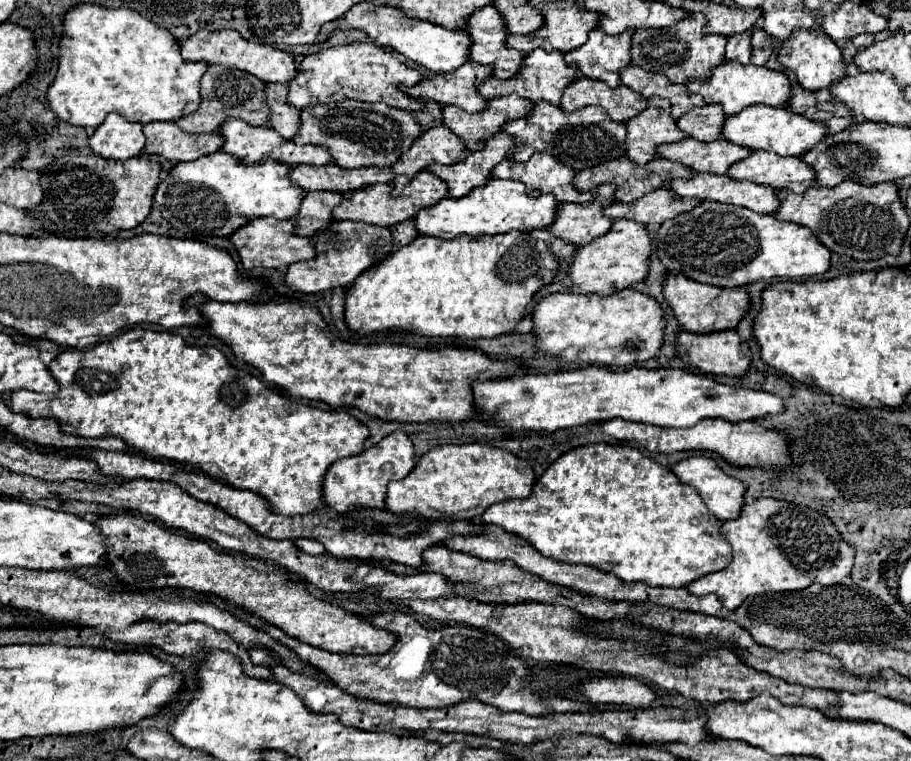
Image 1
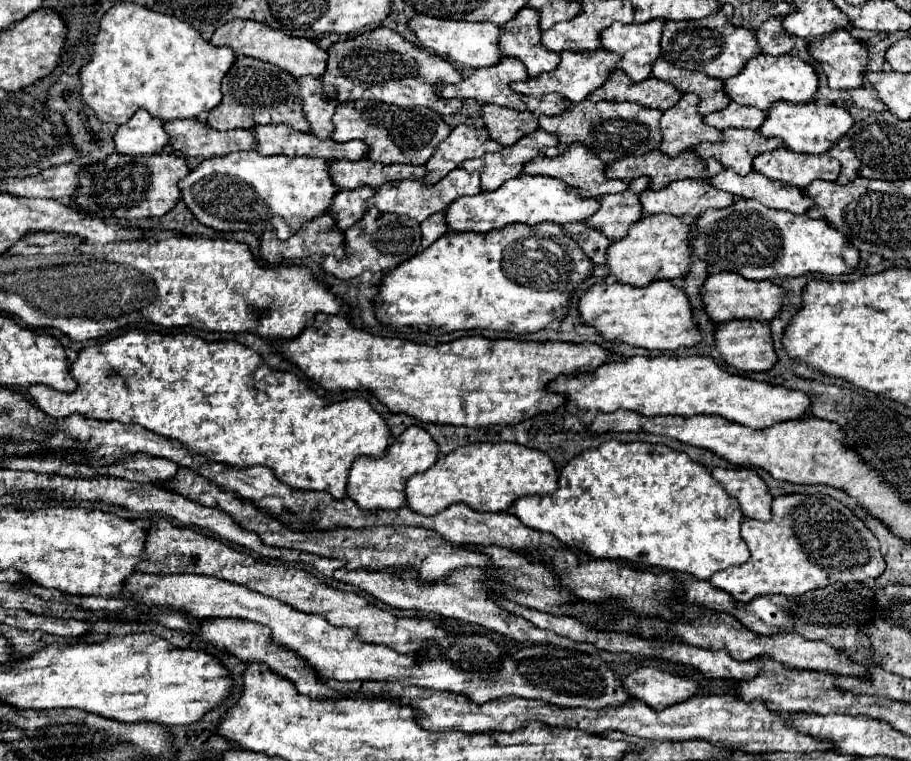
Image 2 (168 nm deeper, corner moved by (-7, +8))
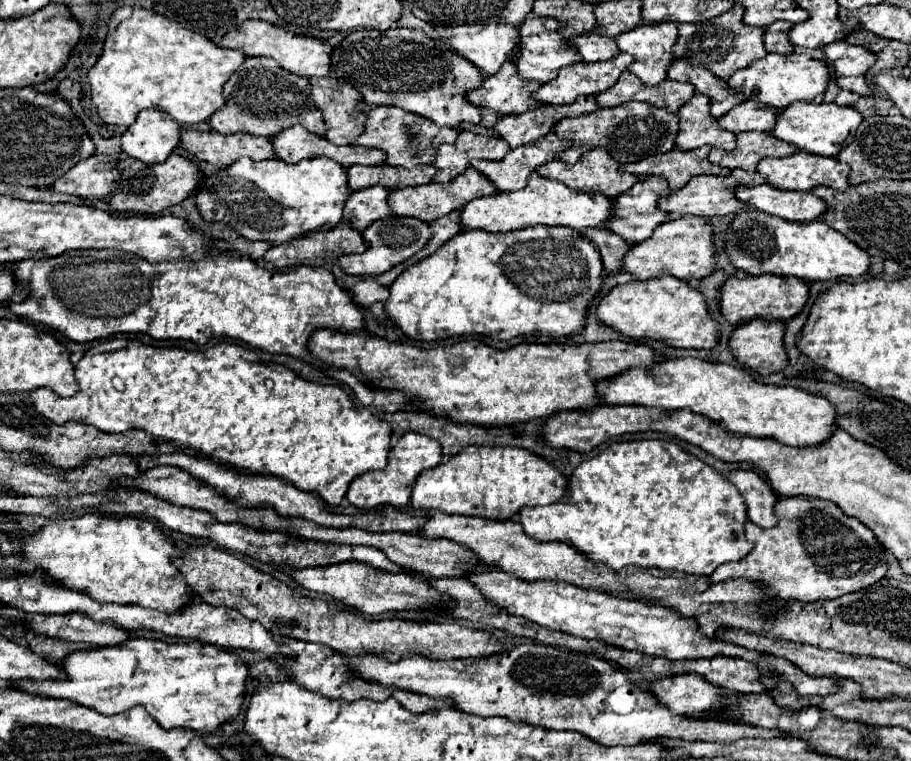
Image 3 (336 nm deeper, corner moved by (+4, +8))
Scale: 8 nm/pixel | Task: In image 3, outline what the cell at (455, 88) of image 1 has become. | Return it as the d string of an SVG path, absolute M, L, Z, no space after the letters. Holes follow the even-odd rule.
M504 62L496 74L484 76L480 88L468 90L466 98L474 106L492 108L498 114L522 114L540 104L530 96L538 86L540 84L534 80L520 80L516 76L516 66Z

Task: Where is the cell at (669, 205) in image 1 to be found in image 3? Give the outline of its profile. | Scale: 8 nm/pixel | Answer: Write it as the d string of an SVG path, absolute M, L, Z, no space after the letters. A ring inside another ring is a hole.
M732 170L730 176L694 176L690 178L690 182L680 188L670 192L666 198L658 200L658 208L666 214L670 214L672 218L676 216L684 216L684 214L694 214L694 216L726 216L726 214L734 214L736 210L744 210L748 208L748 204L740 202L732 190L736 188L736 184L762 184L766 182L760 174L754 172L746 172L746 170Z

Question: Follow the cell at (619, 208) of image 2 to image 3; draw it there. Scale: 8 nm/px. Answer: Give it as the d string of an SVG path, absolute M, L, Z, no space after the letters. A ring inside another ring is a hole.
M656 176L642 178L628 192L612 198L614 200L614 208L612 208L612 216L606 222L606 228L612 230L614 234L618 234L620 238L624 238L628 244L642 242L644 238L648 238L648 234L652 234L652 228L656 228L658 222L664 222L664 218L668 218L666 212L658 210L658 206L656 206L658 198L668 196L668 194L670 194L668 184L662 178L656 178Z

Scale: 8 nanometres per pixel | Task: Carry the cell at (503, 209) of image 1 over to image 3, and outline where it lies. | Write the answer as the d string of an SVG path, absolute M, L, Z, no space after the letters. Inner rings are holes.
M532 172L528 176L528 184L516 192L498 192L492 196L482 196L468 202L460 208L460 224L466 230L482 228L488 232L510 232L536 224L544 226L566 226L566 228L586 228L586 226L602 226L606 218L612 214L612 200L604 194L588 194L574 192L566 184L558 180L548 180Z

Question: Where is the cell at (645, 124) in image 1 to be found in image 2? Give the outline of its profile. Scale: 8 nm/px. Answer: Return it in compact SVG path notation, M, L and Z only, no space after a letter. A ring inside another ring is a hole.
M683 94L677 106L663 112L661 152L669 156L679 156L701 142L723 140L721 130L711 128L703 122L703 116L697 112L697 104L699 104L697 94Z

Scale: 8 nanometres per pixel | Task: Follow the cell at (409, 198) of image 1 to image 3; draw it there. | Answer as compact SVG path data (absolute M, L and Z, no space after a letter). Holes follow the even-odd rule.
M470 166L464 174L452 178L446 184L434 184L432 182L432 184L414 186L414 188L390 190L388 204L390 204L392 214L396 214L396 216L412 216L412 218L418 218L418 220L424 220L424 222L432 222L432 220L438 220L438 218L446 216L452 210L460 210L460 206L464 206L466 202L470 202L478 196L490 196L490 194L496 194L496 192L498 190L492 186L492 182L488 182L488 178L484 178L480 172L476 172Z

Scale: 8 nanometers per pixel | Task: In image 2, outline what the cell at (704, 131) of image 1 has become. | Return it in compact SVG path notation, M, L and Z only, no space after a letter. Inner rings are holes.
M731 102L725 110L713 112L703 116L705 124L727 130L727 128L753 128L757 130L763 124L763 118L767 118L765 112L753 108L753 106L741 106L737 102Z

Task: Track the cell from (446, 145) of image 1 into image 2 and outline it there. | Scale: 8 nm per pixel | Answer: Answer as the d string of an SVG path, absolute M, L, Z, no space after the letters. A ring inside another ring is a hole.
M457 126L453 128L451 136L443 140L437 148L437 154L425 164L429 174L423 178L425 184L435 184L451 170L459 168L463 160L479 158L485 152L499 152L503 146L489 138L485 128L473 128L473 126Z

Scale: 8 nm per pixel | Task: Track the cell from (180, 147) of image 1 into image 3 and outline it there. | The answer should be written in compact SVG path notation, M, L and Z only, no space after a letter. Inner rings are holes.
M180 128L180 148L198 160L206 160L218 168L230 166L236 158L248 156L252 160L274 158L272 144L264 136L252 134L218 134L218 132L200 132L192 128Z

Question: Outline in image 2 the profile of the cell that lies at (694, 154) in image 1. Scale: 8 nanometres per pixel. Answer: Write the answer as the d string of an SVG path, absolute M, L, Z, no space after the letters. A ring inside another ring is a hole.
M729 128L723 132L725 140L719 144L699 144L695 152L703 158L715 158L725 168L735 170L737 174L749 174L753 170L753 158L767 152L781 148L783 142L779 138L763 138L757 130L747 128Z

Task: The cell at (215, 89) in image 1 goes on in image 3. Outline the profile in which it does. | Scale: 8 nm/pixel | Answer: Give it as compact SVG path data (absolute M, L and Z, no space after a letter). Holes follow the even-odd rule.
M246 58L244 64L238 66L238 70L224 84L224 98L226 104L218 112L214 112L212 118L208 118L210 128L220 134L248 132L270 138L272 134L296 124L302 124L312 134L324 134L322 114L316 110L316 106L312 106L310 100L308 78L290 74L274 60Z

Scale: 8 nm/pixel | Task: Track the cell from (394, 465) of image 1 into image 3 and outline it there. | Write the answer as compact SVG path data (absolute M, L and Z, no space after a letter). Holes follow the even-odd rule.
M412 430L404 432L402 438L396 442L396 446L390 450L386 468L372 470L372 472L366 472L366 474L360 474L358 478L354 478L348 486L346 500L360 510L372 510L374 506L380 506L380 504L388 504L394 508L408 506L410 504L410 490L412 490L416 476L426 468L438 466L440 458L442 458L442 448L434 438L422 436Z

